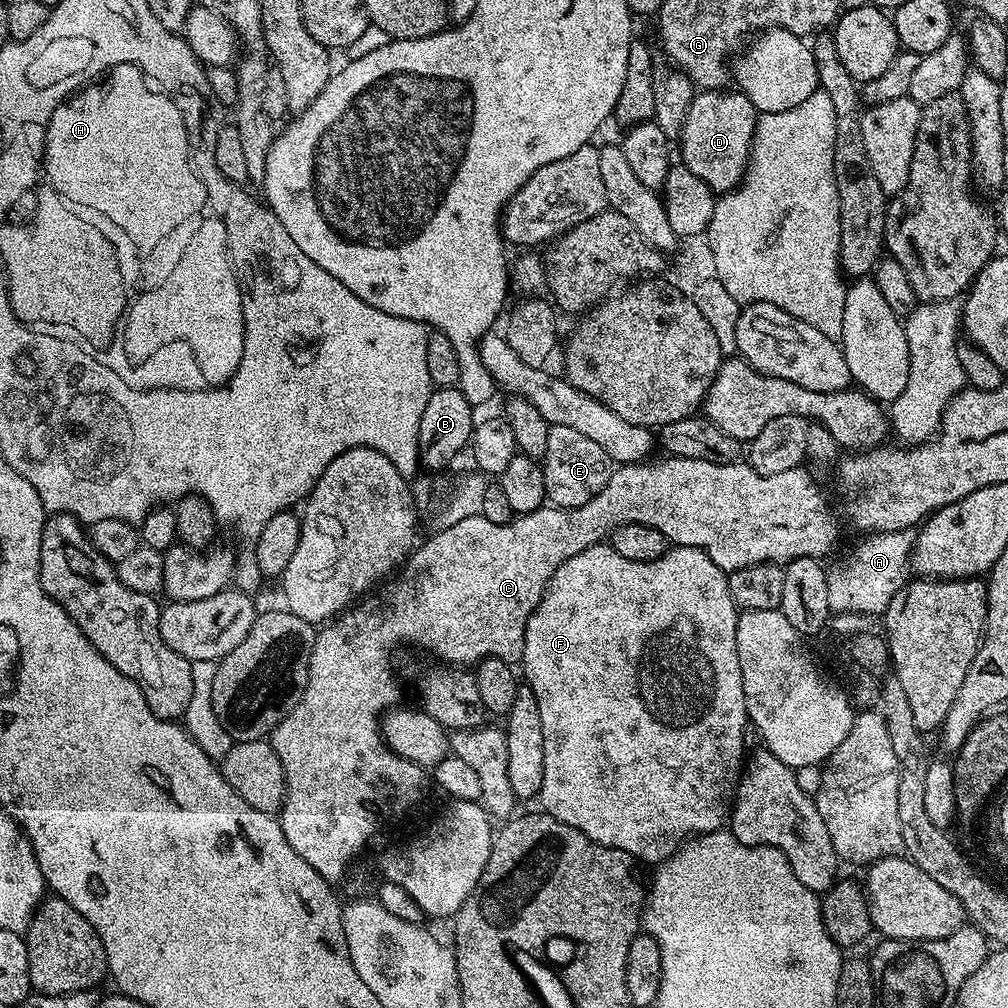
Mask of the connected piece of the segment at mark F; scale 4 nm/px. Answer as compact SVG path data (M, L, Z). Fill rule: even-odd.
M601 542L582 550L582 554L574 554L574 558L566 558L558 570L550 578L538 606L530 614L526 622L526 634L524 635L524 654L522 665L524 664L524 676L527 687L532 689L534 698L538 702L538 714L542 714L542 738L544 739L544 769L542 770L542 786L538 797L539 807L547 812L549 816L558 822L566 822L566 826L574 826L586 834L594 842L602 846L610 846L618 850L626 850L626 854L633 856L638 862L644 860L651 866L659 865L661 862L669 860L673 854L689 838L702 836L706 832L719 832L725 827L730 816L732 801L736 799L736 786L740 783L740 774L746 763L746 749L744 747L744 731L749 726L748 707L746 706L746 694L742 690L742 666L738 662L738 618L740 612L737 609L734 598L728 589L727 575L722 571L706 552L701 548L682 548L679 546L669 547L662 558L651 560L650 562L634 562L630 558L622 558L618 550L612 548L611 543Z

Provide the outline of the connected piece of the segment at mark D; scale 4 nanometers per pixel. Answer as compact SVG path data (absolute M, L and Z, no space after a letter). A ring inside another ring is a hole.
M697 91L686 114L686 126L682 126L678 137L679 159L717 194L731 192L743 180L744 169L752 155L752 139L758 115L744 92L728 91Z

